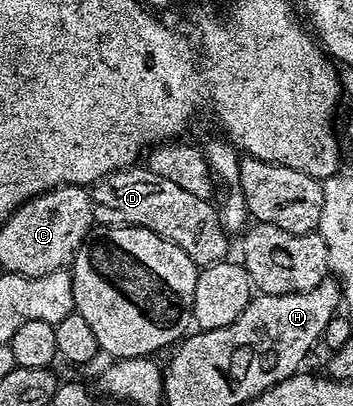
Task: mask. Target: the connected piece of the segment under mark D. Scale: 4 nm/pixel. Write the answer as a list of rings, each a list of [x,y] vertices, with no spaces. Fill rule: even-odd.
[[[134,166],[112,172],[89,189],[95,225],[152,230],[152,234],[172,242],[172,246],[180,246],[194,264],[223,263],[227,259],[231,237],[220,222],[217,207],[209,200],[196,198],[196,194],[188,194],[188,190],[168,182],[168,178],[160,178],[139,168]]]

